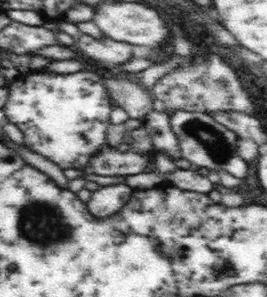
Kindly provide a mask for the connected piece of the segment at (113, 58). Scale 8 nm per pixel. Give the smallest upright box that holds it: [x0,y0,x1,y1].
[60,18,134,65]

